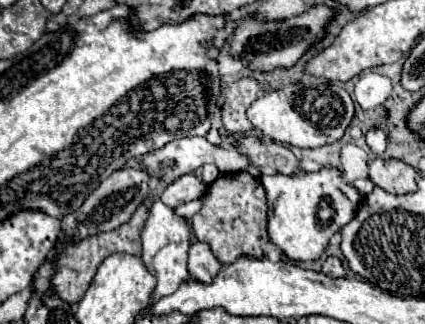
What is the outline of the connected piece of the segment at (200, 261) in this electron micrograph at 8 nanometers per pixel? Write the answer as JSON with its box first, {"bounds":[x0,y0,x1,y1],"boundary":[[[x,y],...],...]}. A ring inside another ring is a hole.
{"bounds":[188,241,222,283],"boundary":[[[196,241],[190,245],[190,251],[188,251],[188,271],[194,279],[198,281],[204,281],[204,283],[210,283],[216,273],[220,271],[222,263],[214,257],[214,253],[210,251],[210,245],[208,243],[202,243],[202,241]]]}

